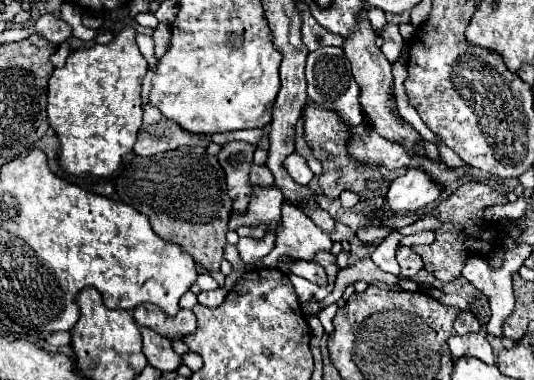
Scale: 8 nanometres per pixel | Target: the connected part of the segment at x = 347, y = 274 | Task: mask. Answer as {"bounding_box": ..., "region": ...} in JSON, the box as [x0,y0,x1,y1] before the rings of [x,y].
{"bounding_box":[320,258,400,310],"region":[[[362,258],[362,260],[358,260],[358,262],[354,262],[348,268],[344,268],[344,270],[338,272],[338,280],[336,280],[336,286],[334,286],[332,294],[328,294],[324,300],[320,300],[322,310],[342,298],[344,286],[354,284],[358,280],[364,280],[366,284],[370,284],[374,280],[380,280],[380,282],[386,282],[386,284],[398,284],[400,282],[398,276],[388,274],[388,272],[382,272],[370,258]]]}

